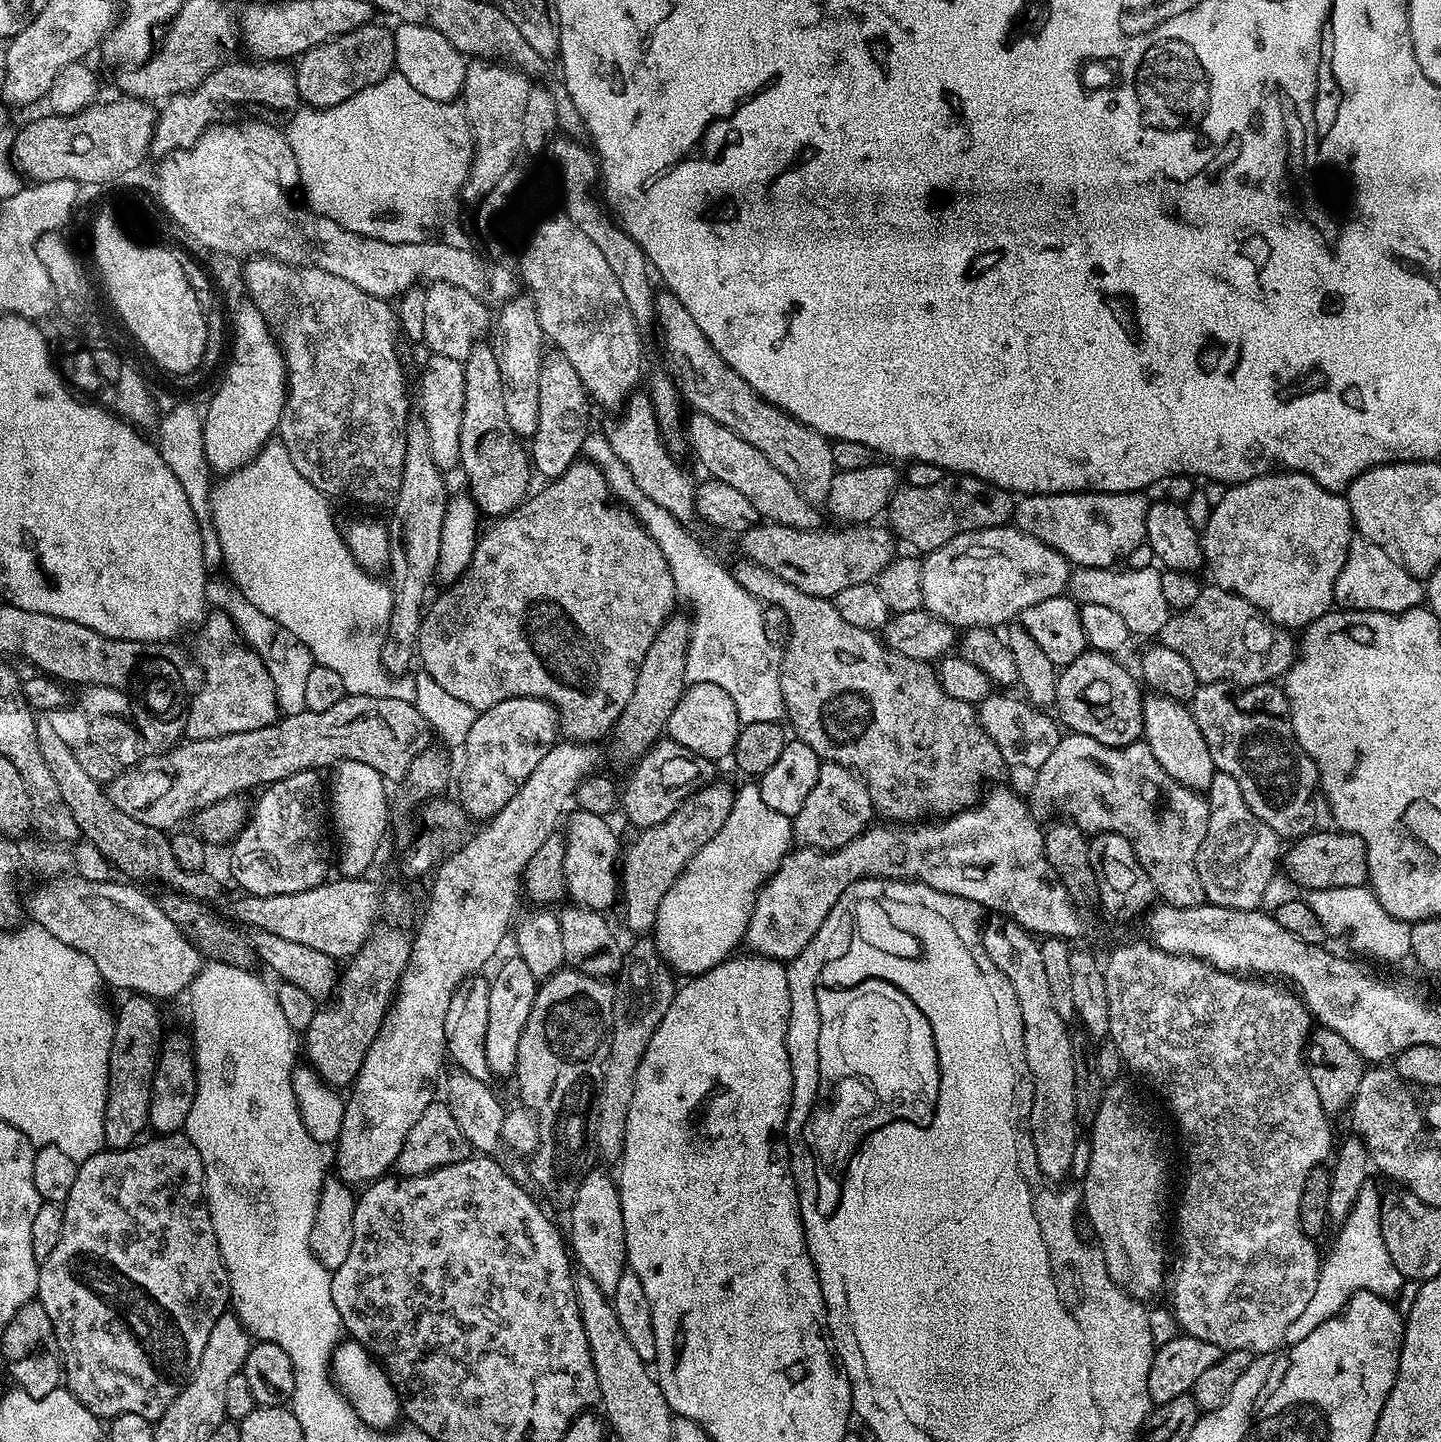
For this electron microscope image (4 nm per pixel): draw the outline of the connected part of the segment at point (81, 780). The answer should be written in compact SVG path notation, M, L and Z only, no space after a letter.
M46 718L36 721L38 730L38 746L42 746L42 758L50 765L53 777L58 782L58 790L62 793L62 802L70 806L70 814L74 814L74 822L78 822L80 835L120 871L124 872L129 881L153 880L156 884L165 884L165 889L180 892L201 902L212 902L220 892L220 884L208 870L195 872L178 866L178 858L174 858L170 839L161 829L146 826L146 822L138 822L138 818L130 818L123 810L118 810L114 802L110 802L107 791L90 773L84 769L77 753L50 726Z

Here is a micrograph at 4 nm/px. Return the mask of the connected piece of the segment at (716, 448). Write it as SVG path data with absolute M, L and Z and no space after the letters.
M693 411L686 420L686 444L694 455L700 459L702 467L708 471L707 475L718 482L726 482L726 486L734 486L749 502L758 509L760 516L768 522L790 526L794 530L817 531L821 527L821 509L808 501L805 496L750 442L738 438L734 430L714 422L706 414Z

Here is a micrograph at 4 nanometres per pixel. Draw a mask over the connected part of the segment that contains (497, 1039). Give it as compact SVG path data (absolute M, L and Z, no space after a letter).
M519 956L512 957L496 972L496 977L491 977L488 989L490 990L490 1014L486 1017L486 1060L489 1073L495 1076L511 1077L516 1071L518 1062L518 1041L522 1039L522 1030L526 1030L526 1018L530 1018L530 1006L534 1006L538 977L530 970L530 966Z

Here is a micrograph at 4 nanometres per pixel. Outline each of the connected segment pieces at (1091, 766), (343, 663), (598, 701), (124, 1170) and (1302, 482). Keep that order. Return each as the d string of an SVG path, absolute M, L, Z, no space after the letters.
M1068 732L1061 737L1058 746L1054 748L1054 754L1050 754L1050 758L1046 758L1046 762L1042 762L1042 766L1035 769L1034 776L1036 776L1036 781L1032 784L1030 804L1037 813L1048 812L1051 808L1057 808L1060 814L1063 814L1067 819L1071 820L1073 824L1079 826L1086 834L1095 834L1097 832L1122 834L1122 838L1126 838L1126 842L1130 842L1130 846L1134 846L1134 854L1138 858L1138 862L1142 862L1146 874L1150 874L1150 882L1156 888L1156 895L1163 903L1174 906L1175 908L1193 908L1194 906L1205 903L1204 891L1202 890L1202 878L1198 878L1196 859L1198 858L1198 850L1206 838L1208 801L1201 793L1196 792L1193 788L1182 786L1177 780L1170 778L1170 774L1166 774L1166 770L1162 770L1158 758L1154 758L1154 754L1148 744L1137 742L1135 744L1128 744L1125 748L1111 748L1105 744L1094 742L1094 738L1086 738L1086 734Z
M279 442L267 443L249 464L217 479L211 489L211 526L221 544L223 567L238 590L242 590L244 597L254 602L266 618L274 618L278 626L290 630L298 642L307 646L315 663L330 666L330 670L341 676L347 695L415 701L415 679L393 678L380 660L391 620L392 585L358 566L338 524L336 528L328 504L329 497L310 486L310 482L294 470L286 446Z
M577 458L571 466L562 473L562 475L555 477L540 493L529 495L524 503L516 508L515 511L509 512L506 516L501 516L495 521L496 524L492 529L485 531L483 535L477 539L476 549L472 555L470 566L461 574L460 579L455 584L445 587L444 593L437 598L436 601L427 605L426 611L423 613L423 620L420 624L420 633L417 638L416 652L418 653L418 660L422 663L423 671L427 672L430 678L434 678L434 682L438 682L438 686L442 686L442 690L447 690L454 698L459 698L461 702L466 702L466 706L470 706L477 712L485 712L490 706L494 706L498 702L506 702L506 698L518 698L519 696L534 696L548 700L556 708L556 714L560 718L560 727L563 735L572 742L596 742L599 741L599 736L604 736L613 731L616 727L616 719L622 714L622 710L626 710L626 702L630 702L630 694L634 694L634 682L638 682L638 670L642 666L642 658L646 658L646 650L650 650L650 644L654 642L654 636L658 634L661 626L667 622L668 617L673 615L675 604L678 604L678 593L676 591L676 583L674 582L674 574L670 574L670 566L666 562L666 554L662 554L662 550L658 546L658 542L654 542L654 538L641 526L639 520L632 515L627 507L621 506L614 499L612 494L612 487L606 482L606 478L602 474L602 470L596 464L592 463L587 458Z
M183 1131L160 1134L152 1139L156 1140L145 1139L131 1148L105 1150L79 1161L74 1186L70 1186L70 1194L62 1205L62 1238L58 1238L58 1246L54 1246L50 1258L40 1264L36 1296L46 1314L50 1314L56 1335L55 1347L62 1357L66 1387L76 1395L78 1402L82 1402L82 1406L86 1406L86 1410L101 1418L111 1418L118 1414L142 1414L142 1418L155 1422L162 1414L166 1414L170 1402L178 1398L192 1371L198 1366L202 1350L206 1350L206 1338L210 1338L210 1330L214 1330L214 1322L218 1322L230 1304L228 1271L218 1250L218 1238L208 1213L208 1202L204 1199L202 1154L198 1154L198 1146L194 1146L194 1142L190 1142Z
M1273 470L1266 476L1229 486L1222 502L1212 505L1210 522L1202 529L1204 562L1216 579L1215 587L1237 592L1269 616L1272 623L1289 630L1303 630L1333 611L1334 582L1338 582L1338 574L1346 566L1353 539L1347 499L1339 492L1318 486L1307 472L1287 470Z

